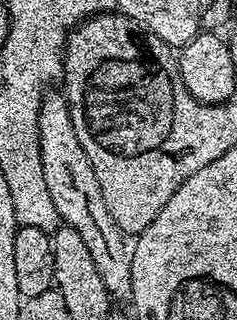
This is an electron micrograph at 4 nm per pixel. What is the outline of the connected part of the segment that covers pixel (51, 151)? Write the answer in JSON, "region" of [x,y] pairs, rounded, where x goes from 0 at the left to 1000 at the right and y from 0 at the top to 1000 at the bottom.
{"region":[[[207,278],[169,319],[160,425],[177,475],[177,550],[194,550],[194,591],[211,597],[241,684],[266,703],[312,713],[329,738],[346,738],[477,947],[553,947],[557,788],[544,759],[523,759],[536,756],[527,731],[506,722],[498,700],[481,700],[481,675],[464,675],[464,659],[447,653],[447,625],[430,625],[430,588],[414,588],[414,550],[397,550],[397,525],[346,450],[329,450],[329,413],[312,413],[287,309],[249,278]]]}

